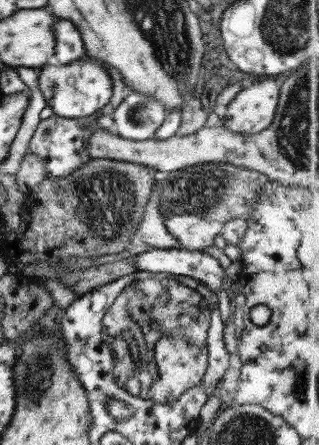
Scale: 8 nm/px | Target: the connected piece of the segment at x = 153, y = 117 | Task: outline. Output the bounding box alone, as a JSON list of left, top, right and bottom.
[112,92,167,140]

